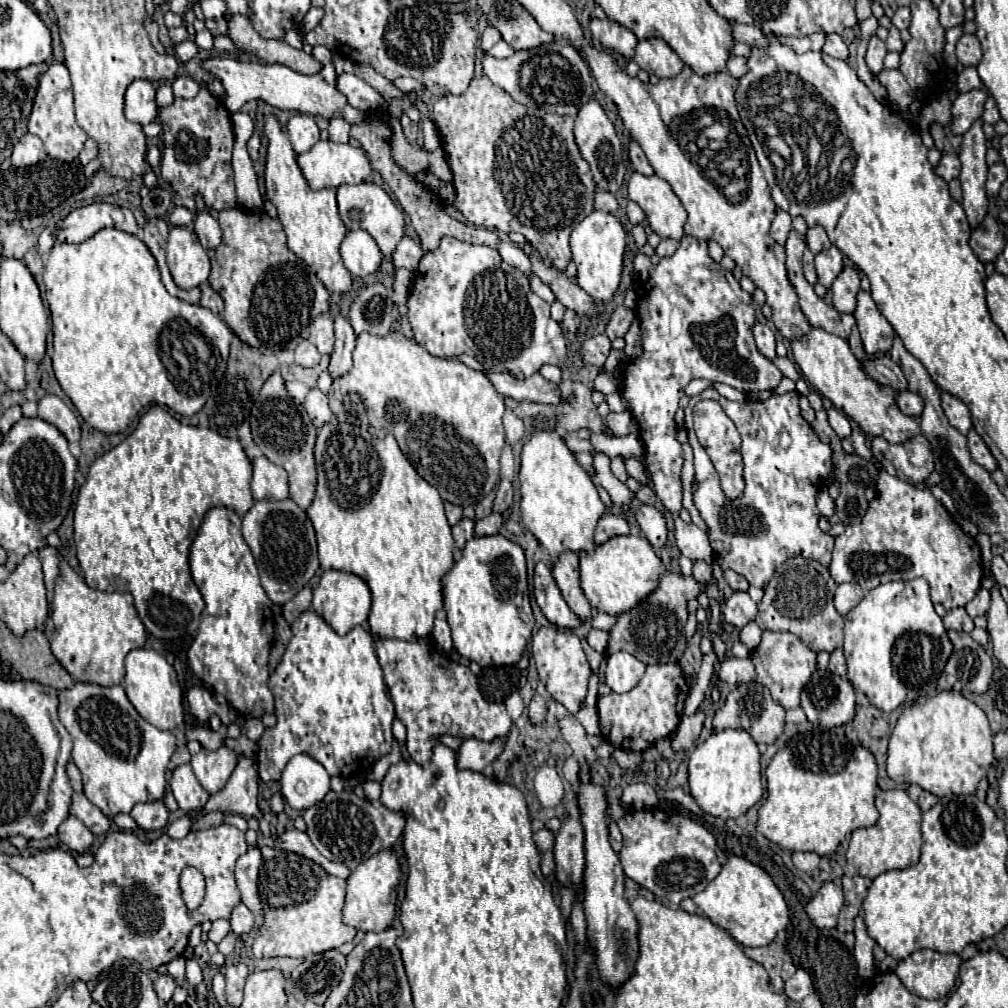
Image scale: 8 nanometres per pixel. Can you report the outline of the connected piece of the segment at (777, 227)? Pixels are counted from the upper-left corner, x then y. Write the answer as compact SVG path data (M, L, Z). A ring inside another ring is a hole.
M778 209L776 217L772 221L772 227L770 227L770 235L774 237L774 241L778 241L780 245L784 245L790 229L792 229L792 217L786 211Z

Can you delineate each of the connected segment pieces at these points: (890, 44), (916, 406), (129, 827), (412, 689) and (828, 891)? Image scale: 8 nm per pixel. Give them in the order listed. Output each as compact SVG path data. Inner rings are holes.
M894 25L888 29L888 39L886 39L886 49L896 49L896 51L900 51L900 49L904 49L904 43L902 43L902 39L900 39L900 31L898 29L894 29Z
M902 391L898 395L898 407L904 415L908 417L914 417L914 419L920 419L922 415L922 409L924 409L924 401L918 393L912 393L912 391Z
M116 815L116 817L114 817L114 823L120 825L120 829L124 829L124 831L134 831L134 833L140 833L140 831L142 831L142 829L138 827L138 823L136 823L130 815Z
M372 633L378 663L384 671L384 683L388 695L394 703L396 717L408 729L408 753L414 761L428 761L430 749L434 747L434 737L450 733L462 739L476 737L482 741L492 741L494 737L506 735L512 727L504 703L488 703L478 691L478 679L474 673L456 661L442 657L430 643L428 637L402 641L402 639L382 639ZM444 717L452 719L452 725L444 725Z
M828 881L820 891L808 901L806 913L818 929L832 929L838 923L838 913L844 905L842 887L834 881Z

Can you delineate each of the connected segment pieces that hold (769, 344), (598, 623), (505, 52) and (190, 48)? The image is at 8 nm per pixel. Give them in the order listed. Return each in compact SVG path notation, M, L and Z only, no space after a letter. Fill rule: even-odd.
M756 323L754 339L756 339L756 347L758 347L758 351L762 355L766 355L768 359L776 357L776 339L774 339L774 333L772 333L772 329L768 325Z
M598 613L598 615L592 617L592 627L594 627L594 629L604 629L604 631L608 631L608 629L612 627L612 623L614 623L614 617L610 617L608 613Z
M498 41L490 51L488 51L492 57L510 57L516 53L516 49L512 49L506 41Z
M184 41L180 45L176 45L176 55L180 61L190 61L194 57L198 57L198 45L194 41Z

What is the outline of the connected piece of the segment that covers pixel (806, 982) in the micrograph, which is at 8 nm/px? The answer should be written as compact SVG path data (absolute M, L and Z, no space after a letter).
M798 969L786 983L784 983L784 993L790 1001L802 1001L806 995L814 993L814 985L812 985L812 977L804 971Z

